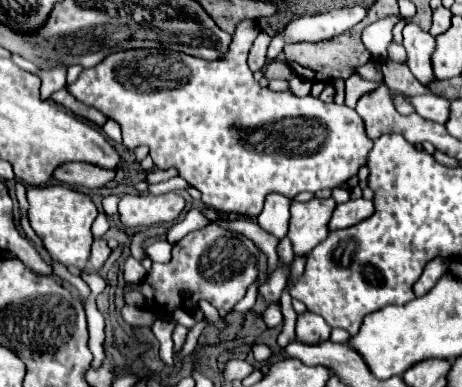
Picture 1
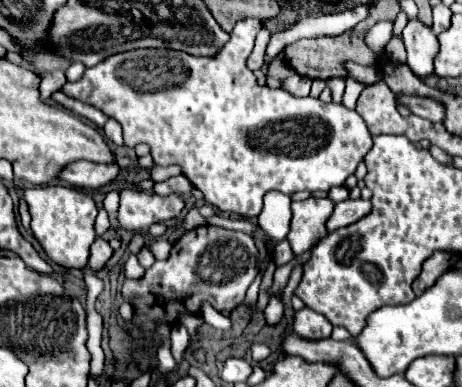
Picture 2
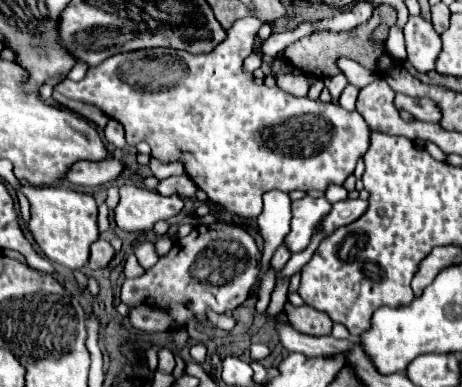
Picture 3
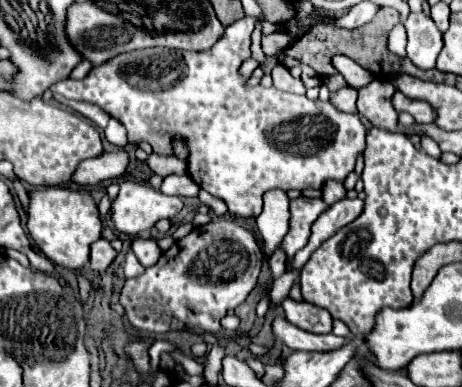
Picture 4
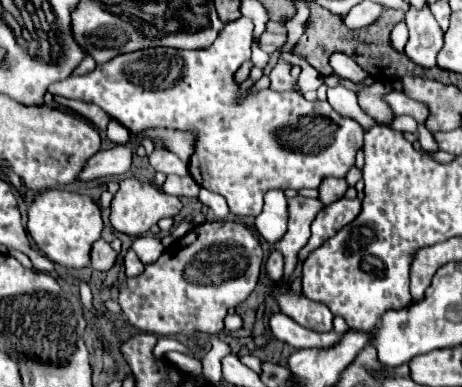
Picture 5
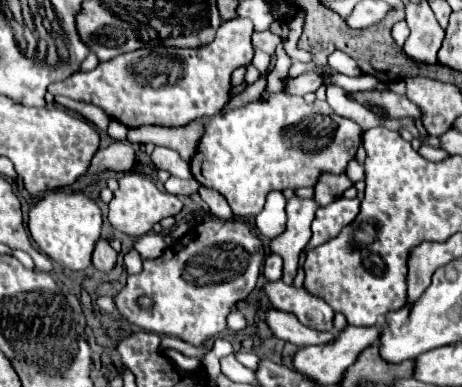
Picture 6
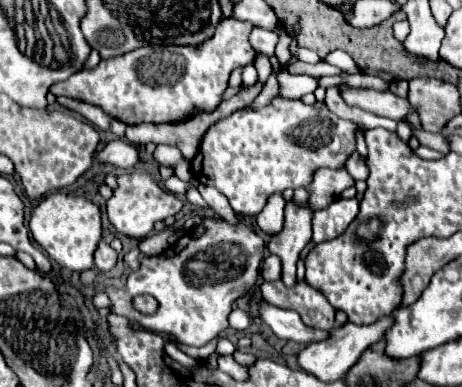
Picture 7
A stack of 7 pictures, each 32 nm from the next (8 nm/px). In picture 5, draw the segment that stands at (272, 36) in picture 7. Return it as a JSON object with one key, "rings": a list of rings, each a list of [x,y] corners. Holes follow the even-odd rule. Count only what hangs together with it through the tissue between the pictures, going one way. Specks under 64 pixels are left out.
{"rings":[[[264,32],[260,38],[258,38],[258,46],[266,52],[266,54],[272,54],[276,52],[278,48],[282,48],[286,42],[286,36],[276,36],[276,34],[270,34],[270,32]]]}

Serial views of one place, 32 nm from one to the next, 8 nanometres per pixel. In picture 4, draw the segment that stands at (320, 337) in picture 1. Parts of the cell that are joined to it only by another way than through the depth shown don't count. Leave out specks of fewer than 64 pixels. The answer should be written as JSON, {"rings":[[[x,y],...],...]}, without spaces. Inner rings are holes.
{"rings":[[[286,296],[280,306],[284,310],[284,316],[290,322],[294,322],[298,328],[304,328],[304,330],[316,332],[316,334],[332,332],[332,316],[324,308],[310,304],[306,300],[296,302],[290,296]]]}

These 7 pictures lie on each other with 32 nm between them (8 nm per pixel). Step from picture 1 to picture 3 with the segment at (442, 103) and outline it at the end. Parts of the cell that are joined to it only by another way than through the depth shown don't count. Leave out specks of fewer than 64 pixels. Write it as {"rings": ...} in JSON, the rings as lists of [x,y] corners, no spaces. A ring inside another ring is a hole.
{"rings":[[[396,94],[394,106],[398,110],[410,112],[416,120],[422,120],[422,122],[438,122],[440,120],[438,106],[428,98],[410,98],[406,94]]]}

